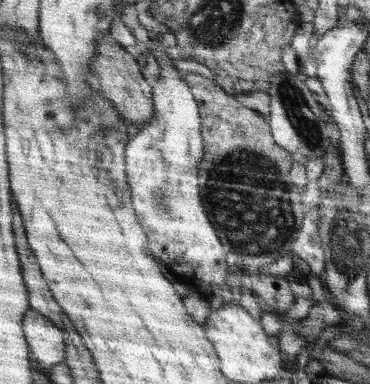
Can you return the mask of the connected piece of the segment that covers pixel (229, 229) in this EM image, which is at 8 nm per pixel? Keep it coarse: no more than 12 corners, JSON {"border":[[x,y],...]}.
{"border":[[188,73],[199,193],[242,267],[293,253],[310,206],[262,113]]}

